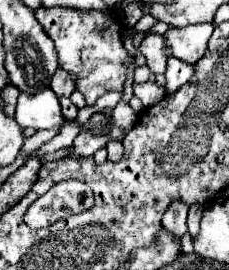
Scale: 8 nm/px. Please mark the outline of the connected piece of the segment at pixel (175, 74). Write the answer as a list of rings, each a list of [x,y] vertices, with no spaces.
[[[171,56],[169,62],[167,62],[167,72],[165,72],[167,90],[169,92],[175,92],[179,86],[183,86],[185,82],[189,82],[189,78],[193,76],[193,72],[195,72],[195,66],[193,64]]]

